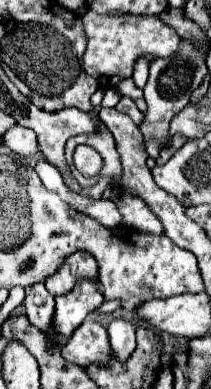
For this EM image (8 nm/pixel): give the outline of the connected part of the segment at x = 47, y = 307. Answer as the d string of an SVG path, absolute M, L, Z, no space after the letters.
M33 284L25 288L27 318L33 326L37 326L51 344L59 344L59 334L53 328L53 314L55 314L55 298L45 290L43 284Z

